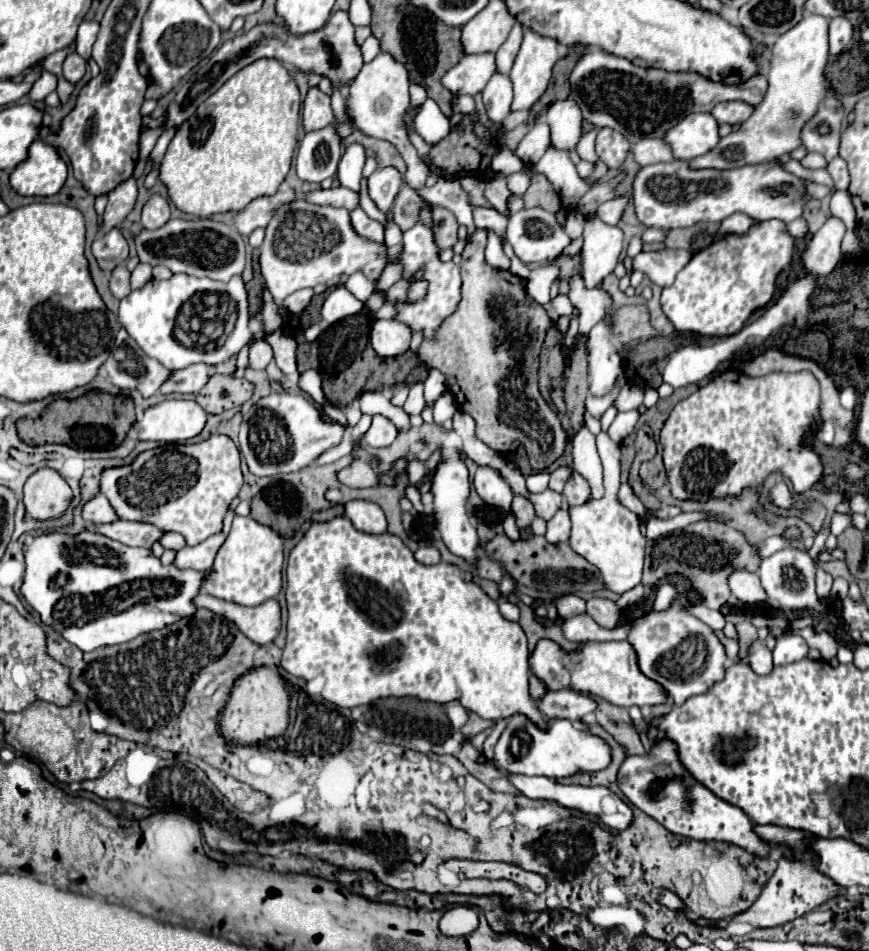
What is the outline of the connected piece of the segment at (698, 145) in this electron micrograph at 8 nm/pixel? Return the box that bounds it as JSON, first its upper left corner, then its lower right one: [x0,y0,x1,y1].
[666,112,718,160]

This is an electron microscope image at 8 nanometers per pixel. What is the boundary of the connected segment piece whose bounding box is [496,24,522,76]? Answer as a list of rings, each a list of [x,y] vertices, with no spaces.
[[[514,24],[510,36],[506,38],[506,42],[496,52],[496,72],[504,74],[504,76],[510,72],[512,62],[520,50],[520,42],[522,42],[522,26]]]

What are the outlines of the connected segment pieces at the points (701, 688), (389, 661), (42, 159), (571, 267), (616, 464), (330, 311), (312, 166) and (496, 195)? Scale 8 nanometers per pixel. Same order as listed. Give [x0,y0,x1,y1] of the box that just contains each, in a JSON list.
[[626,600,726,706],[282,516,548,730],[10,140,68,196],[556,254,580,278],[570,432,646,594],[322,286,364,324],[296,124,342,184],[486,176,512,218]]

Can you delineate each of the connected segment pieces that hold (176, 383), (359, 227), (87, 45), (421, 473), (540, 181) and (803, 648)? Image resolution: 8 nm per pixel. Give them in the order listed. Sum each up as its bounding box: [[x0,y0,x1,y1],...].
[[160,364,210,394],[350,208,384,242],[76,20,100,60],[408,458,426,484],[524,172,550,210],[774,634,808,666]]

